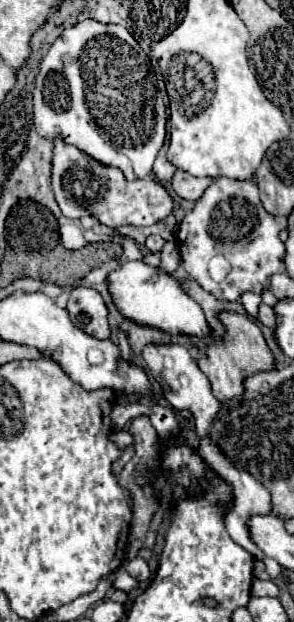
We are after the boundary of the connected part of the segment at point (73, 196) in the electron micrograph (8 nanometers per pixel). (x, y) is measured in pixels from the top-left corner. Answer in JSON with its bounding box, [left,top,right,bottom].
[52,136,174,226]

